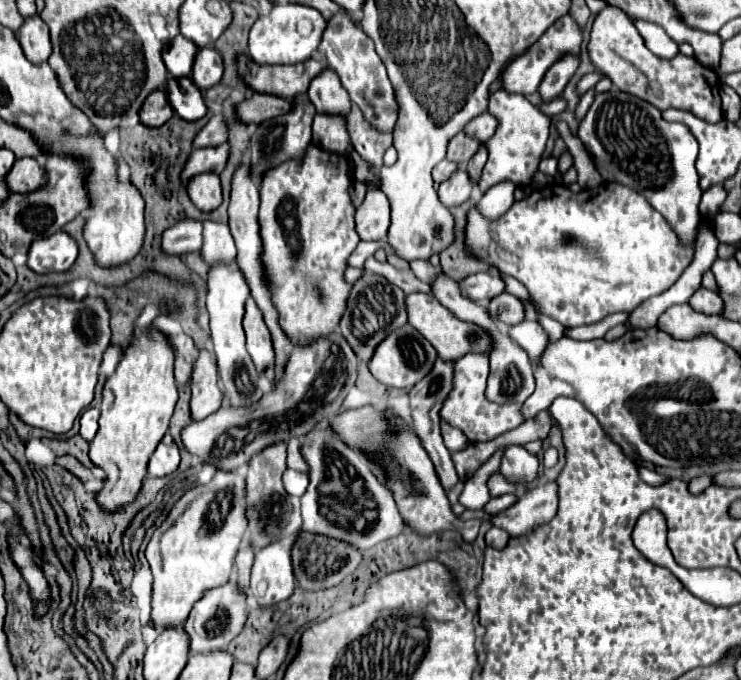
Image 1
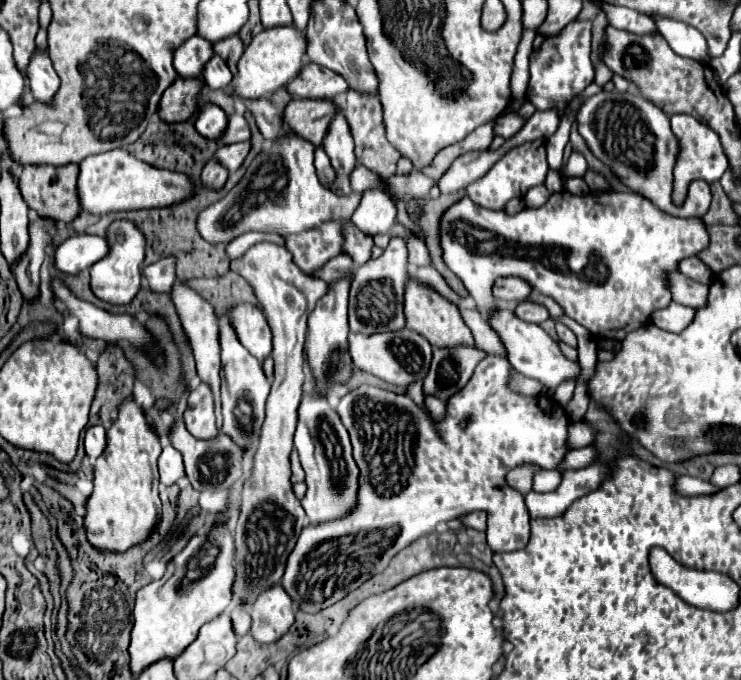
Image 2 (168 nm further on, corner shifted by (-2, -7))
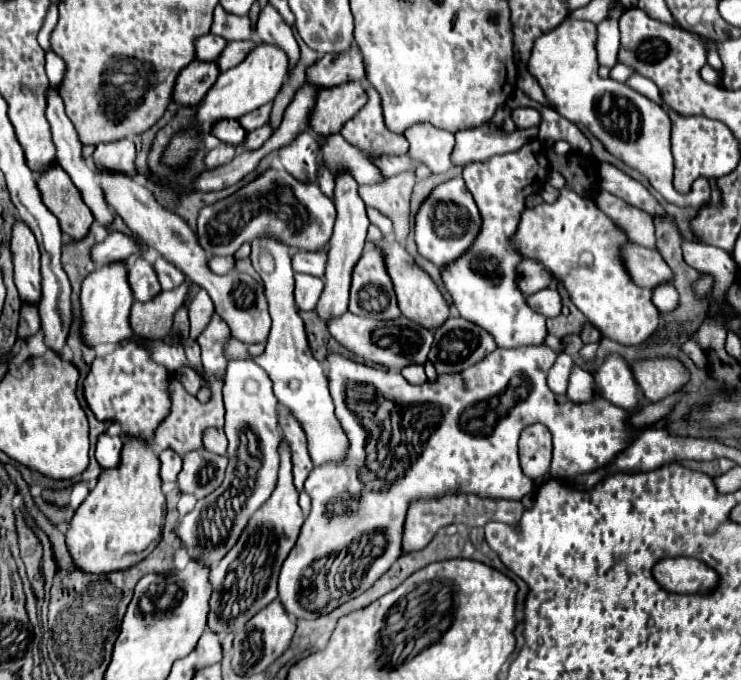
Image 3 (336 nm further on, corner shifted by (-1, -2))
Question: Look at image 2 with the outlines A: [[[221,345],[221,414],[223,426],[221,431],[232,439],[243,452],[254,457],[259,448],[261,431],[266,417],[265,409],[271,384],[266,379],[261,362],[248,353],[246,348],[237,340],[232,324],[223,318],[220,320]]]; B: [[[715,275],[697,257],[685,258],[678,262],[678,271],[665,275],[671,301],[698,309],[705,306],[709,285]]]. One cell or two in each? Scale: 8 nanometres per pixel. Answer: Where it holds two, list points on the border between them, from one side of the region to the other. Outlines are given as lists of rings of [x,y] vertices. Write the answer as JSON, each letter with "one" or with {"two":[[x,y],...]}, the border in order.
{"A":"one","B":{"two":[[678,271],[691,279],[708,285]]}}

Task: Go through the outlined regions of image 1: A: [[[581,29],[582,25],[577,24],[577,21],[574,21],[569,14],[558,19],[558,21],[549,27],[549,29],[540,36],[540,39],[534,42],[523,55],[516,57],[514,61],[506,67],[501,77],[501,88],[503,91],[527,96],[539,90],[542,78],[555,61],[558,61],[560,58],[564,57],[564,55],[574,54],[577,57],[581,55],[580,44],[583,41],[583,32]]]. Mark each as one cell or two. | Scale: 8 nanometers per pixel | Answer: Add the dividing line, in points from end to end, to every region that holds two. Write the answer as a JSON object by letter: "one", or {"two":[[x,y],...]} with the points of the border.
{"A":"one"}

